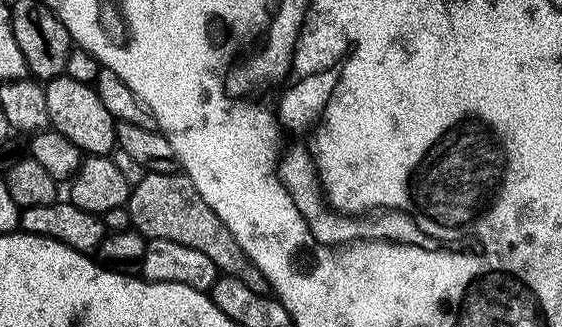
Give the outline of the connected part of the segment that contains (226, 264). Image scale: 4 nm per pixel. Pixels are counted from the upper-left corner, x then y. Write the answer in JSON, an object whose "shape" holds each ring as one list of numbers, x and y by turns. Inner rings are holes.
{"shape":[[174,172,144,174,141,182,137,182,132,187,126,207,129,210,132,228,146,236,148,240,181,242,181,246,190,246,193,250,201,250,201,254,207,255,213,261,213,266,217,266,222,275,232,276,245,282,245,286,249,286,249,290,262,296,271,292,269,278,265,278,265,274,261,274,261,270,257,270,257,266,251,261,249,254,245,254,245,250,241,250,237,238,233,238,233,234,229,234,229,226,225,226,225,222,221,222,221,218,217,218,217,214,213,214,213,210,209,210,209,202,205,202,205,198,201,198,201,194,197,194,197,186,193,186,193,182,187,176]]}

